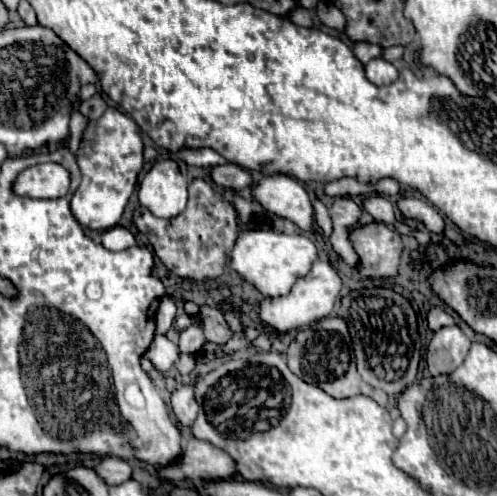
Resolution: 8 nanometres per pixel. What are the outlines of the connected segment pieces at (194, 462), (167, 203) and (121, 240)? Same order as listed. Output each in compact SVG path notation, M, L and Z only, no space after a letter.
M192 438L186 442L182 458L170 466L162 466L160 476L168 480L228 480L236 476L236 462L218 446Z
M160 160L139 183L139 203L158 218L174 218L187 206L188 183L174 160Z
M114 226L106 232L102 232L100 238L102 238L102 246L108 250L124 250L124 248L130 248L136 244L132 232L126 230L124 226Z

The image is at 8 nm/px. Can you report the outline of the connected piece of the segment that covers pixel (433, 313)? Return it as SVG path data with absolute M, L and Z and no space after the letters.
M440 306L430 308L430 312L428 312L428 326L430 326L432 332L436 332L436 330L440 330L444 326L452 326L452 324L454 324L454 318L444 308L440 308Z

